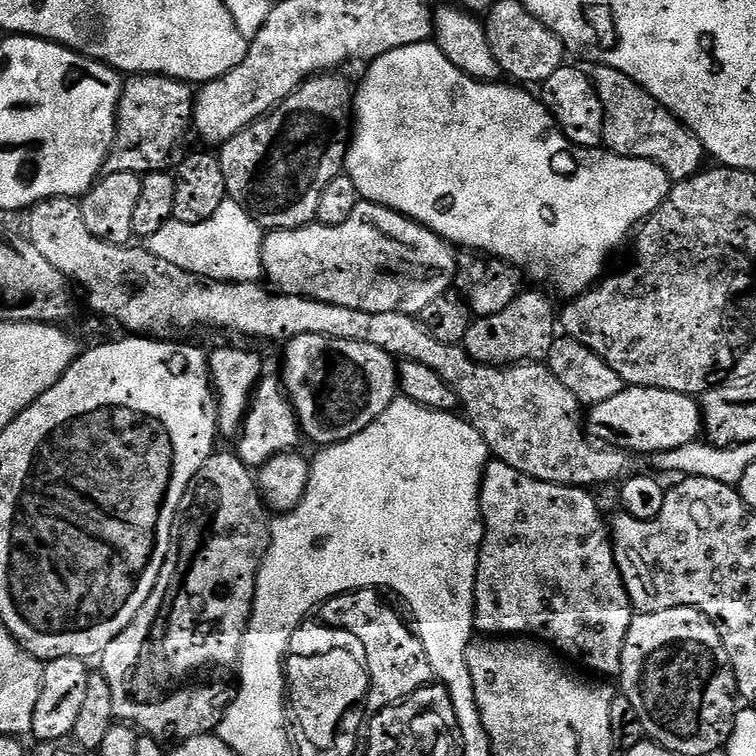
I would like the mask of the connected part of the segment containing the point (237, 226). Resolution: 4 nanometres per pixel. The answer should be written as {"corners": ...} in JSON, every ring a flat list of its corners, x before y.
{"corners":[[230,198,218,206,214,214,206,220,196,224,180,223,170,219,157,233,147,237,146,247,155,257,162,258,164,262,178,266,187,272,194,273,208,280,230,281,232,283,255,283,263,275,261,262,261,246,263,244,264,230,259,223,240,204]]}

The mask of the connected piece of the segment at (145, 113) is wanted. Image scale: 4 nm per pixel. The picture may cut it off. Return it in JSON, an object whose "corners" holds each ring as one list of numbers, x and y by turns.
{"corners":[[132,74,127,79,120,88,120,105,116,107,116,136,112,140,112,150,104,164,104,172,172,172,184,161,189,147,193,89,185,81,168,74]]}

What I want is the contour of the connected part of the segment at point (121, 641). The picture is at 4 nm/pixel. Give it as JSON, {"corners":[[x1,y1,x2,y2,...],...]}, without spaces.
{"corners":[[213,451,210,459,202,465,196,477,190,482,186,494,182,494,182,502,178,506,172,527,170,550,166,554,166,562,158,574,158,582,154,586,150,598,146,598,142,610,138,610,138,614,132,619,130,626,126,626,126,630,122,630,122,634,118,634,118,638,114,638,106,645,98,660,106,682,110,682,110,696,114,698,116,720,127,722,139,729,141,733,155,736,161,742,169,742,168,740,183,742,193,740,195,736,207,736,215,733,216,728,222,722,225,710,234,699,234,685,238,680,244,635,248,625,252,622,256,579,260,573,260,564,264,560,264,555,268,553,270,516,266,511,264,497,260,495,257,477,254,475,253,469,241,462,235,451,220,451]]}

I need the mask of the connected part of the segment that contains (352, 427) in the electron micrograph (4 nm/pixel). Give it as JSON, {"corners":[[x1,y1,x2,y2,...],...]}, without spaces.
{"corners":[[302,334,298,338,287,341,283,345,284,348,284,372,282,371,282,383,284,391,288,394,288,399,292,402,292,409,296,412,296,421,300,423,300,431,305,437,308,436,314,443,320,444,316,446,327,446,329,444,341,444,350,438,354,438,354,434,358,434,362,430,366,430,366,426,374,423,384,411,389,408,392,403,398,399,398,364,386,350,382,350,378,346,370,346,366,342,354,342,353,340,343,340,342,338,334,338,333,336,323,336,322,334]]}

